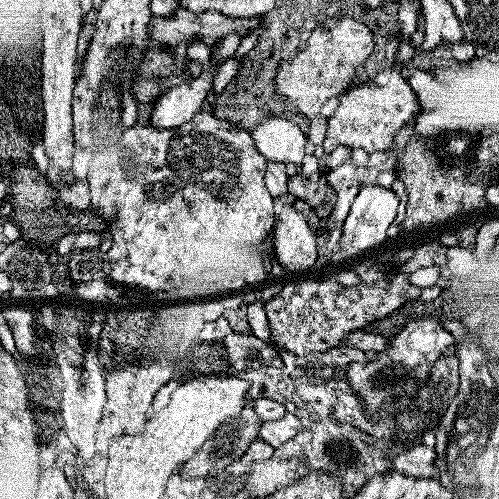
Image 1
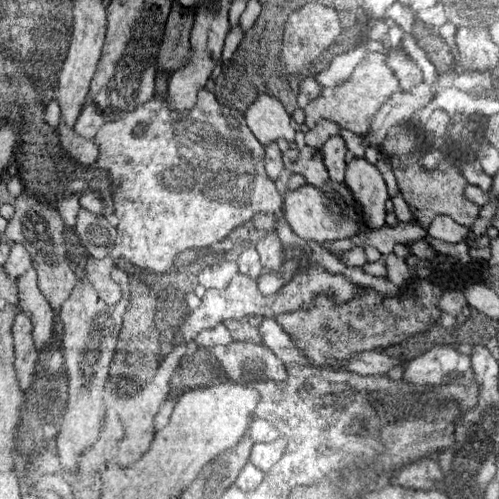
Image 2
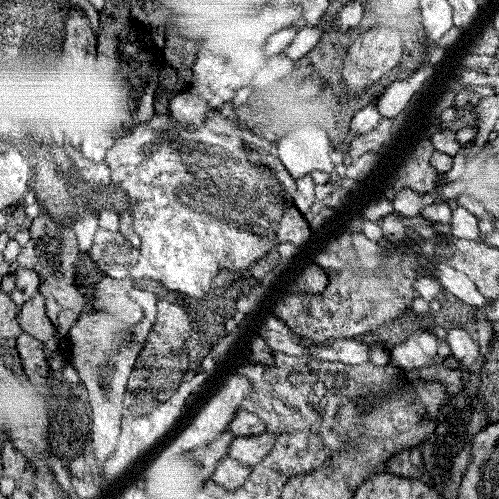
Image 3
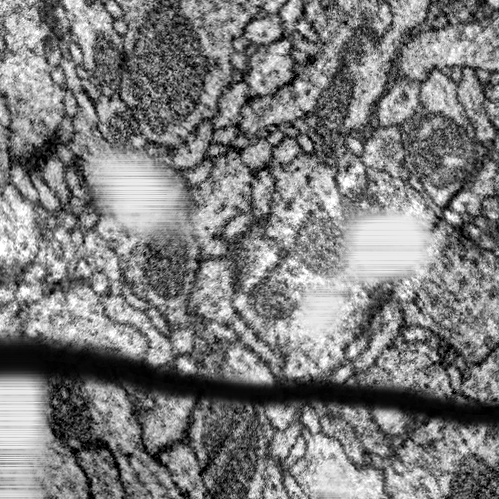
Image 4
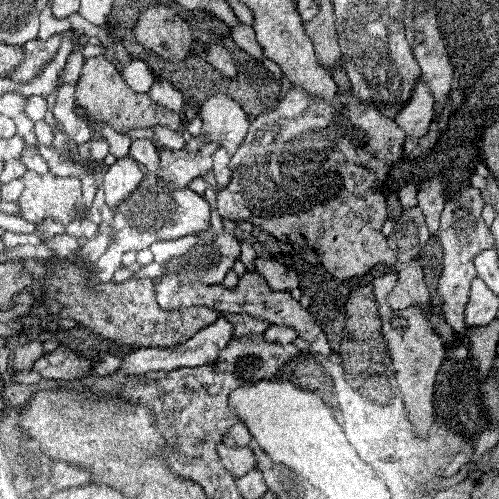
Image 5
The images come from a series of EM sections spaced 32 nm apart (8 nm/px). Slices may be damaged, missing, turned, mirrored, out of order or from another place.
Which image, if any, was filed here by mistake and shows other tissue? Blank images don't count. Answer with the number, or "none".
4

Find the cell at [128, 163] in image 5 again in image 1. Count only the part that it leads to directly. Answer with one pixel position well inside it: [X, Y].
[372, 211]

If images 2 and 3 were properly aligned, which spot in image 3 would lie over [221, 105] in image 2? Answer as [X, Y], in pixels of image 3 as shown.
[242, 133]

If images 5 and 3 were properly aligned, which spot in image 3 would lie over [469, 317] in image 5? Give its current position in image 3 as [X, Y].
[47, 329]

